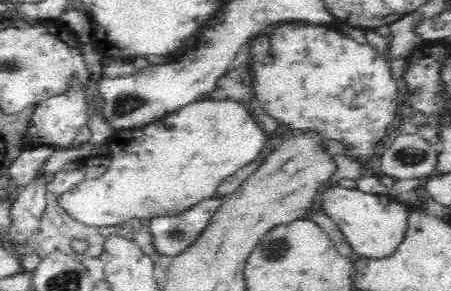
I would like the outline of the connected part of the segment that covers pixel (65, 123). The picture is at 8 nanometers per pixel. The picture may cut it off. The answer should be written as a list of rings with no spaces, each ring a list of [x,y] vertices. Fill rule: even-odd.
[[[72,76],[64,93],[54,95],[54,97],[36,103],[36,109],[32,113],[30,125],[26,129],[26,138],[28,138],[26,145],[44,143],[52,145],[56,149],[72,147],[78,130],[82,129],[84,125],[89,125],[90,118],[84,84],[78,80],[78,76]]]

